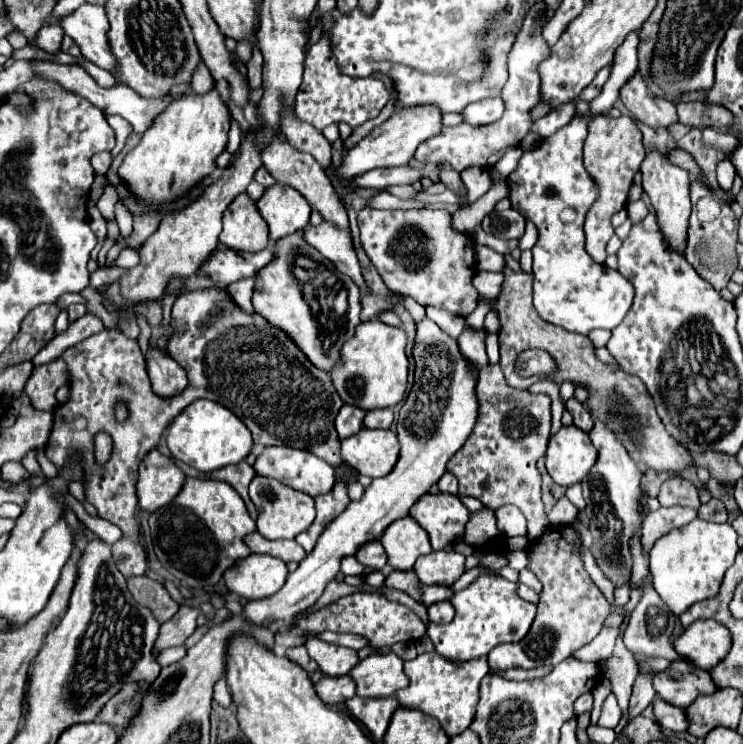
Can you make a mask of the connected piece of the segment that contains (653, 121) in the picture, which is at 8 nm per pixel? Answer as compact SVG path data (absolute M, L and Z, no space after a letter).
M639 73L621 89L621 101L633 119L649 127L671 127L679 121L675 103L651 93Z

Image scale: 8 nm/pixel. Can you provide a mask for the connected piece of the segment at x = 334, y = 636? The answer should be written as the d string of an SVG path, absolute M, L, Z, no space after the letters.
M325 631L321 635L317 635L329 643L335 643L335 645L343 645L343 647L351 647L355 651L363 649L369 645L369 641L365 637L359 637L359 635L353 635L353 633L331 633L331 631Z

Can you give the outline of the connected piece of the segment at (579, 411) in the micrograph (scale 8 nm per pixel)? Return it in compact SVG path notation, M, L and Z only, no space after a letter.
M569 399L567 401L567 411L573 415L573 423L579 427L579 429L583 429L585 433L591 433L591 429L593 429L593 419L591 419L591 415L587 413L587 409L581 405L581 403L577 403L575 399Z

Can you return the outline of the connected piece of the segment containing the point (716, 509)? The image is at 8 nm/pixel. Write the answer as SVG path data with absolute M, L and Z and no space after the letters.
M711 499L709 503L699 507L699 519L713 521L713 523L725 523L727 521L727 509L719 499Z

